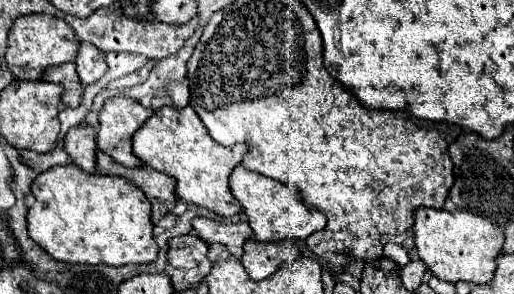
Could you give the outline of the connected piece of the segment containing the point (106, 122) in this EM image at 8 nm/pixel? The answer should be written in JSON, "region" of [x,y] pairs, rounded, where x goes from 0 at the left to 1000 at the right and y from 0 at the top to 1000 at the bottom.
{"region":[[[251,330],[212,337],[193,384],[189,500],[243,568],[278,568],[274,541],[259,520],[259,452],[294,398],[294,371]]]}

